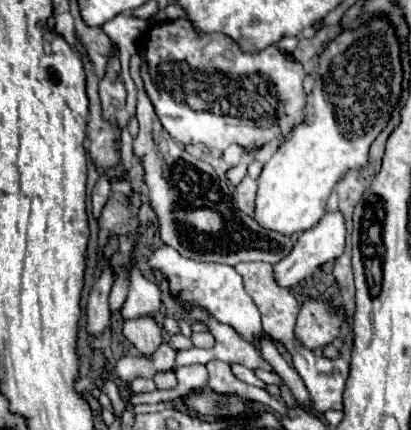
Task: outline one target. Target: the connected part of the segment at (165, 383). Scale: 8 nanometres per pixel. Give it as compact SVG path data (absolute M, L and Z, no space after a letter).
M167 371L167 373L157 373L155 377L153 377L153 381L155 381L155 385L157 385L157 389L173 389L175 387L175 373L173 371Z

